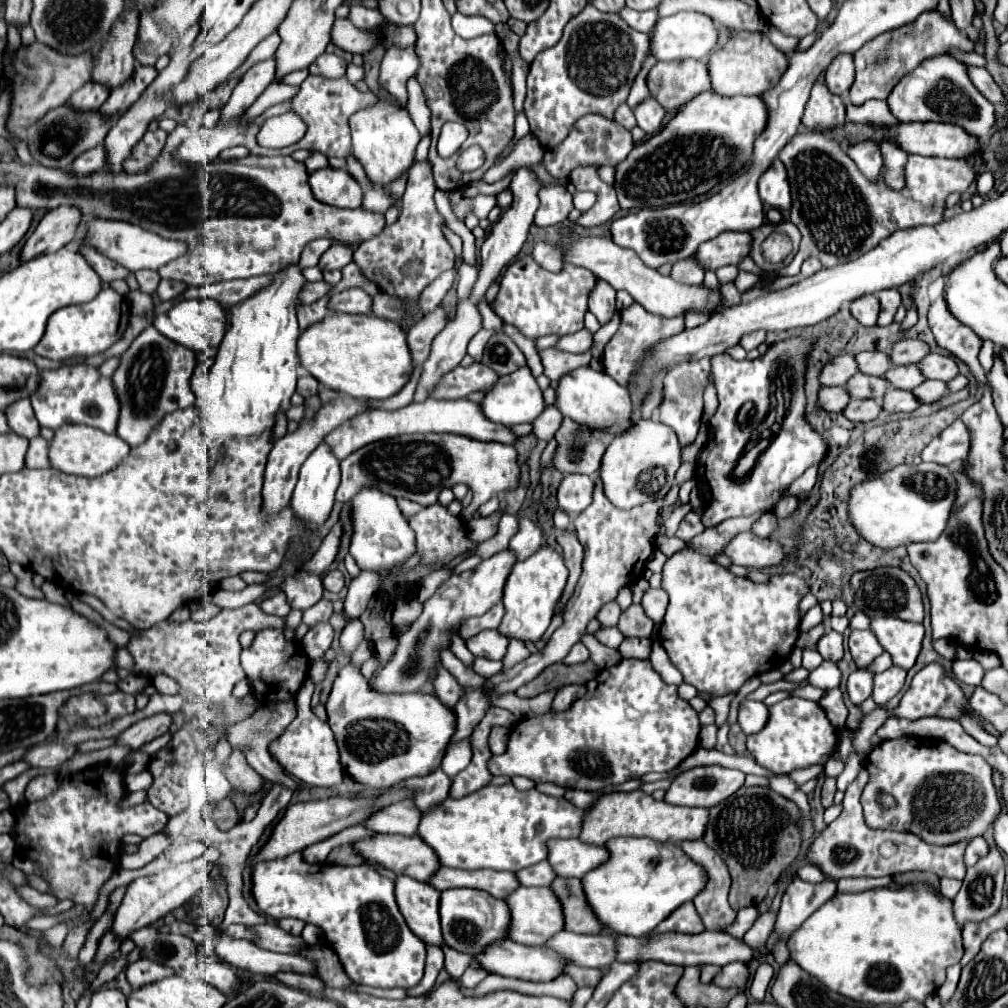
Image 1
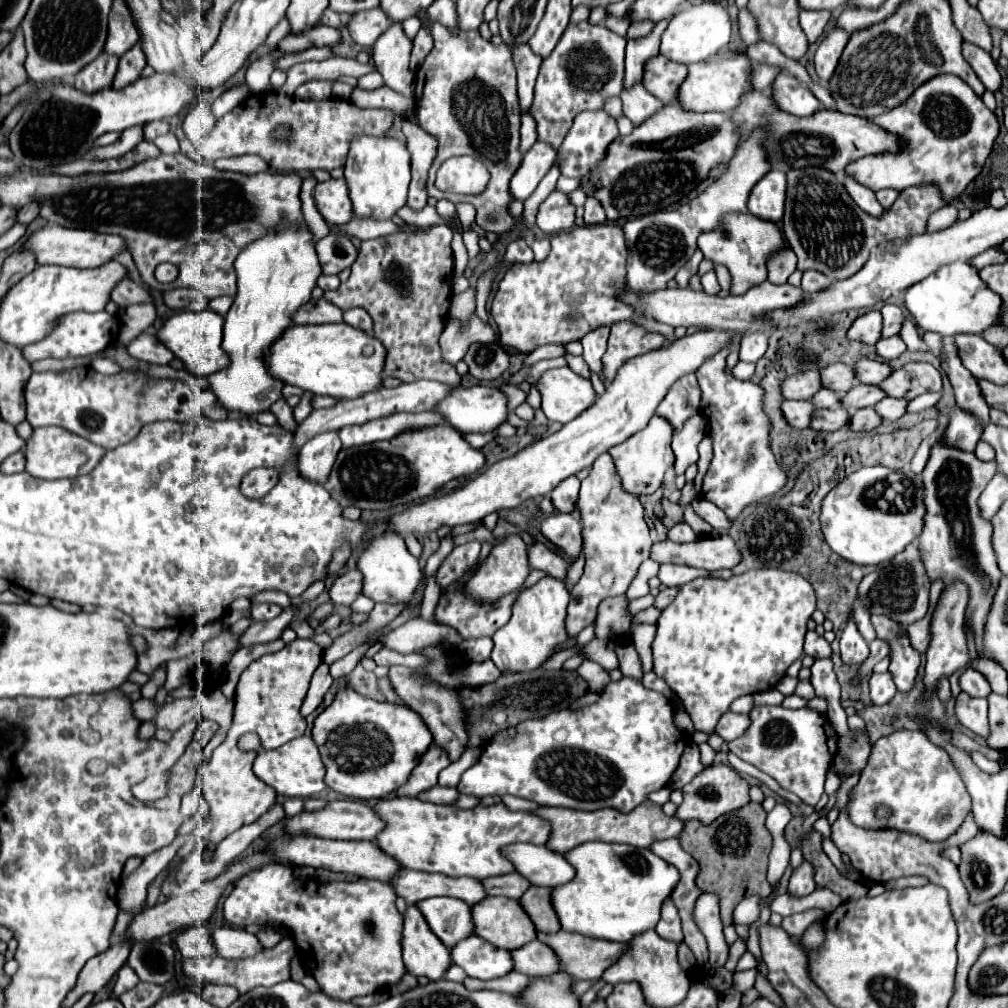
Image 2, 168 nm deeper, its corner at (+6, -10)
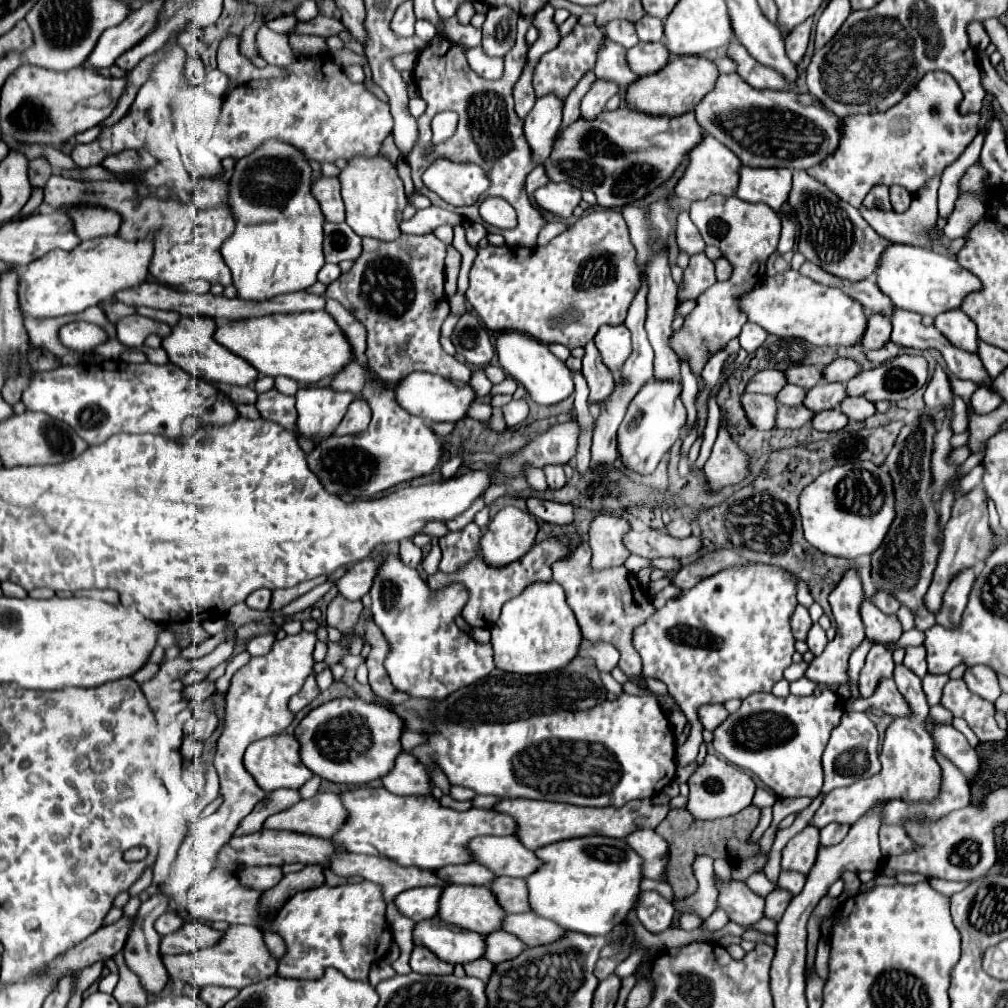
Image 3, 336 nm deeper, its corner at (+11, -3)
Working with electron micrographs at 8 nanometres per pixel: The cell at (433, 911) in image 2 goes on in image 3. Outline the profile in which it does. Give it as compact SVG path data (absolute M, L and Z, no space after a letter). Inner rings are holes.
M411 888L411 892L403 892L403 896L397 896L395 906L413 922L431 920L439 912L441 892L441 888Z

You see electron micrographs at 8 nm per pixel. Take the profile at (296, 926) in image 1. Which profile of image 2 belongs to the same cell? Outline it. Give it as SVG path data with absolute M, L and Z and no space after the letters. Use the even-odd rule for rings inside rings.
M286 937L276 947L260 949L260 955L248 957L248 959L222 959L222 957L200 957L200 959L184 959L182 969L188 977L200 981L200 983L214 983L214 985L232 985L238 989L238 993L248 993L254 987L270 987L282 981L290 979L290 959L296 953L296 943Z

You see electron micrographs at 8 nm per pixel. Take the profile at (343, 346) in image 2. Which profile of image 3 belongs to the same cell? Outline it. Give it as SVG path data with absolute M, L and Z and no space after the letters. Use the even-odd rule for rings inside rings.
M325 310L297 316L259 316L239 324L229 322L217 328L215 340L247 360L261 376L287 376L299 384L315 384L327 376L337 376L355 360L347 336Z

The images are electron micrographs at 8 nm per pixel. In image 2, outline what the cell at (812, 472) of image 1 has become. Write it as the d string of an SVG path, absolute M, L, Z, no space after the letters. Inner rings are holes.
M750 569L742 575L732 575L730 579L694 579L680 587L676 599L662 611L658 619L658 631L652 643L652 671L662 677L680 697L696 731L712 735L720 715L728 711L734 699L776 687L786 675L786 669L804 655L802 645L806 623L814 609L816 595L812 585L792 571Z

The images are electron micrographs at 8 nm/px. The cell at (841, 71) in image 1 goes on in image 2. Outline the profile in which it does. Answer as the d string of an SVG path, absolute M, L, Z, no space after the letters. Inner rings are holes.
M832 27L826 33L826 37L818 45L818 51L814 57L814 65L816 65L816 73L818 73L820 81L826 83L832 77L846 43L848 43L848 33L840 31L840 27Z

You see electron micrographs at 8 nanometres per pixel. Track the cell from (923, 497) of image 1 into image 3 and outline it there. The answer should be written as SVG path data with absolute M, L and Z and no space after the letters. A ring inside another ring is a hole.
M851 460L809 484L799 496L799 512L809 544L825 554L857 558L873 554L895 520L895 492L887 466Z

